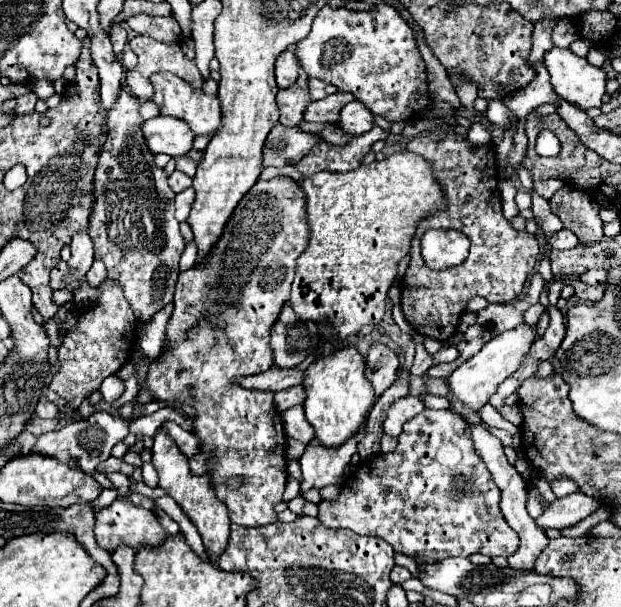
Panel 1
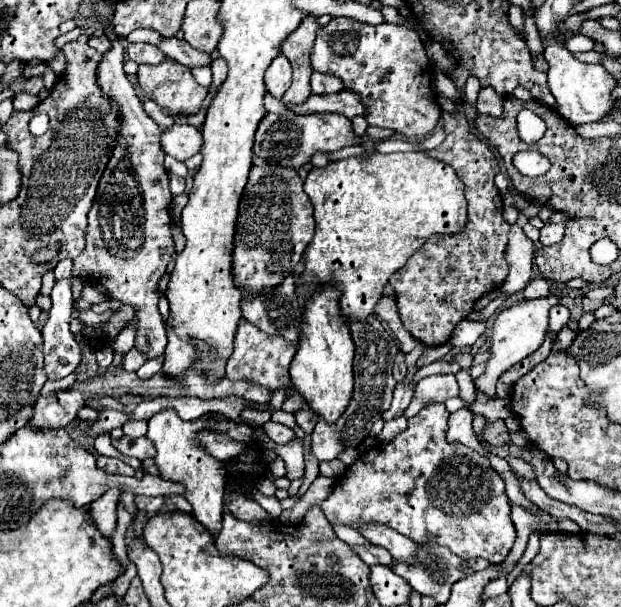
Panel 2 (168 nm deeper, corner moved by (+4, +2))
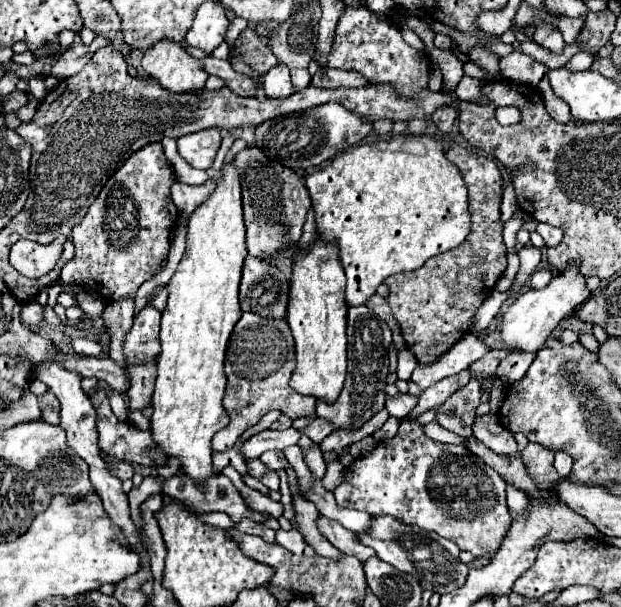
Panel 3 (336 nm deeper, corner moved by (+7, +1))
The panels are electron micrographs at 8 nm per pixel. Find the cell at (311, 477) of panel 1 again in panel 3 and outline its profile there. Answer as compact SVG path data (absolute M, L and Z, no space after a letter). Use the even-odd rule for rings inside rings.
M365 305L349 309L347 315L347 337L349 337L349 373L345 379L345 387L341 391L339 401L333 405L325 405L325 401L317 401L317 417L325 419L333 425L333 429L361 429L375 413L385 407L385 387L389 375L389 347L391 347L391 329L387 323L377 317Z

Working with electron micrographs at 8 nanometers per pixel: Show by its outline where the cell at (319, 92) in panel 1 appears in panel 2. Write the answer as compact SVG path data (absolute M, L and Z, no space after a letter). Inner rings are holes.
M322 72L312 74L312 92L314 94L332 94L338 90L344 90L344 84L340 78L336 78L332 74L322 74Z

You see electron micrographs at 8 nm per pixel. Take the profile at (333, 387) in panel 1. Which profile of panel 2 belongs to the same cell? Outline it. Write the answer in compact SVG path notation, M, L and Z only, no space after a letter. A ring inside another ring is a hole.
M320 288L304 306L300 322L298 350L290 364L290 376L298 392L308 400L308 406L326 422L336 422L352 398L352 360L354 342L350 328L340 312L340 288Z

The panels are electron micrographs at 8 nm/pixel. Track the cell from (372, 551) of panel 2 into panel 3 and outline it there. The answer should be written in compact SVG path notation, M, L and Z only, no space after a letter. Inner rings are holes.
M319 517L317 521L317 527L321 531L321 535L325 535L329 539L331 545L335 545L341 553L345 555L353 555L353 557L359 557L361 561L367 561L369 557L373 557L373 549L365 547L361 541L357 541L357 533L349 533L345 527L337 525L335 521L329 521L327 517Z

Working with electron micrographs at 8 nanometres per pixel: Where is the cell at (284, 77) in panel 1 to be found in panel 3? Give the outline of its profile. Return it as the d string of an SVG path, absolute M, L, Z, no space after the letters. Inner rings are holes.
M277 63L273 69L269 69L263 75L263 89L265 89L265 95L271 99L283 99L293 95L295 89L291 85L289 67L285 67L283 63Z

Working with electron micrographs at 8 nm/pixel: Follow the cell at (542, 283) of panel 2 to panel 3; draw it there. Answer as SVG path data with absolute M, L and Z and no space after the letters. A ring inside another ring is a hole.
M539 269L539 271L535 271L535 273L531 275L531 279L529 279L529 287L533 287L533 289L541 289L541 287L549 285L551 279L553 279L553 273L551 273L549 269Z

